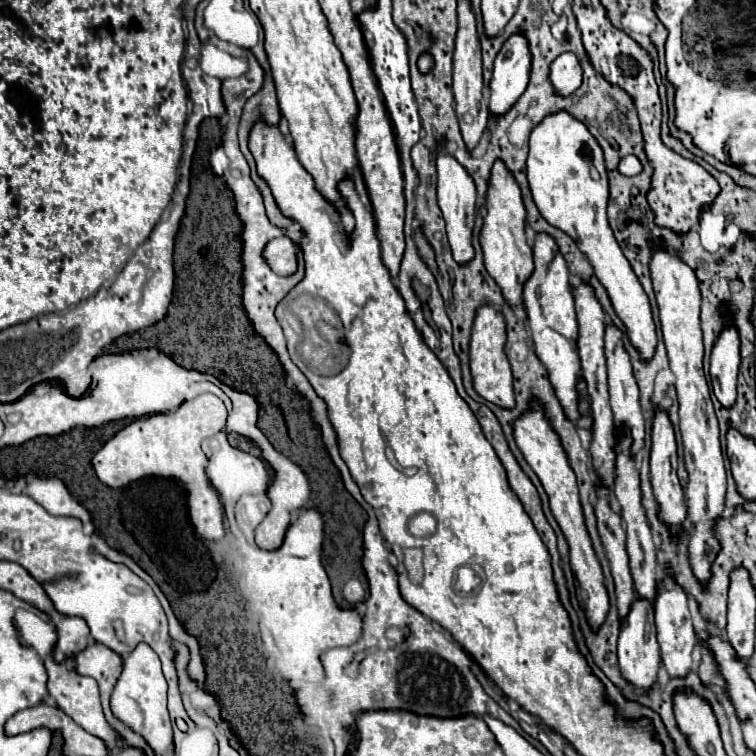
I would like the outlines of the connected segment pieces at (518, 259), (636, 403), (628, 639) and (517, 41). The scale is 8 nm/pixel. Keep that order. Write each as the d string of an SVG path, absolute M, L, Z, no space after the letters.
M500 160L492 168L492 178L490 178L486 200L488 200L488 214L484 218L484 228L480 234L486 270L494 278L494 282L500 286L502 296L514 308L514 306L522 304L522 300L524 300L522 298L524 280L528 280L528 276L532 276L534 262L532 262L532 250L528 248L526 236L524 236L526 210L522 204L522 194L520 194L520 188L518 188L514 176L506 170L504 162L500 162Z
M608 324L606 326L606 364L608 364L608 388L610 388L610 404L614 410L614 428L628 428L628 436L632 438L632 446L630 452L632 456L636 456L642 448L644 448L644 418L642 418L642 410L640 410L640 394L638 394L638 384L632 376L632 366L630 366L630 358L622 346L622 332L614 326Z
M634 600L632 610L626 618L626 624L620 630L618 638L618 662L620 662L620 672L624 680L634 684L636 690L648 692L656 680L658 680L658 668L660 668L660 650L658 650L658 640L656 640L656 626L654 626L654 612L652 606L646 600Z
M514 34L508 38L494 62L494 76L490 80L490 114L504 116L512 104L524 94L530 78L530 48L524 36Z

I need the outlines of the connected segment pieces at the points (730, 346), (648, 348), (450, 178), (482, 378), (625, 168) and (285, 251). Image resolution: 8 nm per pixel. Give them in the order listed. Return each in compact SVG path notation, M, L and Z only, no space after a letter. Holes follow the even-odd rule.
M726 326L718 336L710 358L712 392L722 408L732 408L736 402L736 376L740 366L740 340L734 326Z
M558 112L544 118L544 122L538 124L530 136L528 182L532 198L546 222L566 232L592 264L594 274L606 288L618 318L626 326L632 346L640 354L640 360L652 360L656 352L656 328L650 302L608 226L608 174L604 168L602 148L598 146L596 138L568 112ZM592 170L596 170L596 176Z
M440 144L438 152L438 206L442 210L444 222L446 222L446 234L448 242L452 248L452 258L458 264L468 264L474 258L474 248L472 248L472 228L474 228L474 202L476 202L476 188L468 172L450 156L444 154L444 144Z
M482 306L476 314L472 340L470 340L470 368L474 378L474 390L484 400L510 410L516 406L516 402L514 402L514 390L512 390L512 370L504 354L504 340L506 340L504 318L494 306Z
M626 156L618 164L618 172L624 174L624 176L634 176L634 174L642 172L642 164L640 164L640 160L636 156Z
M288 236L274 238L264 246L264 262L278 276L290 276L296 272L296 250L298 246Z

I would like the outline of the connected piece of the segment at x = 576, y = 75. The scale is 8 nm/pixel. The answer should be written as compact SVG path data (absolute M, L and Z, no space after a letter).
M572 52L560 54L550 66L550 80L556 96L570 96L582 84L582 68Z

